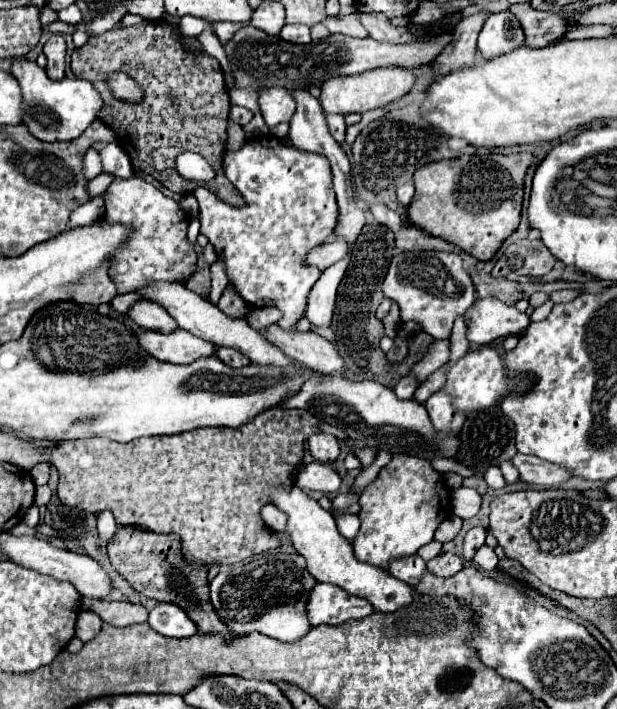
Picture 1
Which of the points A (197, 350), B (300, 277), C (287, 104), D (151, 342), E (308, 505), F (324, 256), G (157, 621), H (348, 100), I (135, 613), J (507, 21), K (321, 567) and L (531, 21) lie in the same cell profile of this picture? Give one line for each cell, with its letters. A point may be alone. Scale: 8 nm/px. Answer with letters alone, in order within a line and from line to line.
A D
B
C
E K
F
G
H
I
J
L

